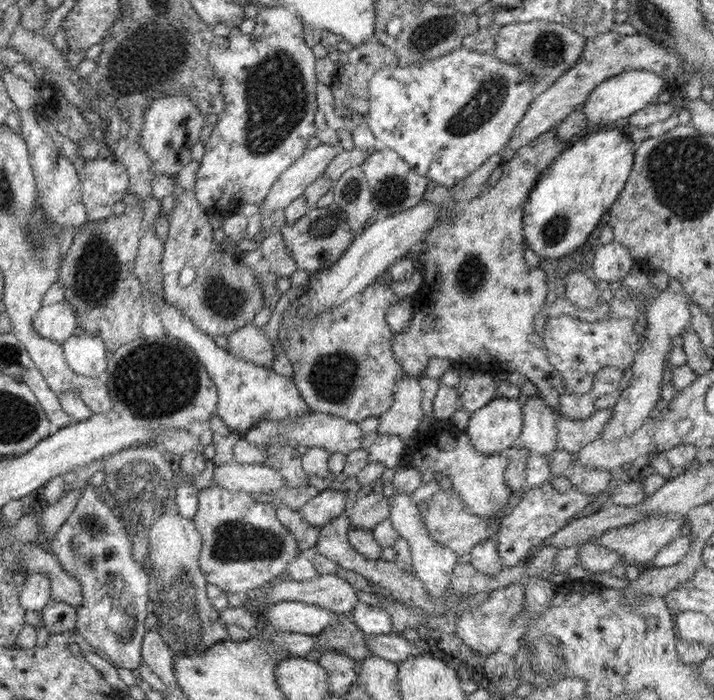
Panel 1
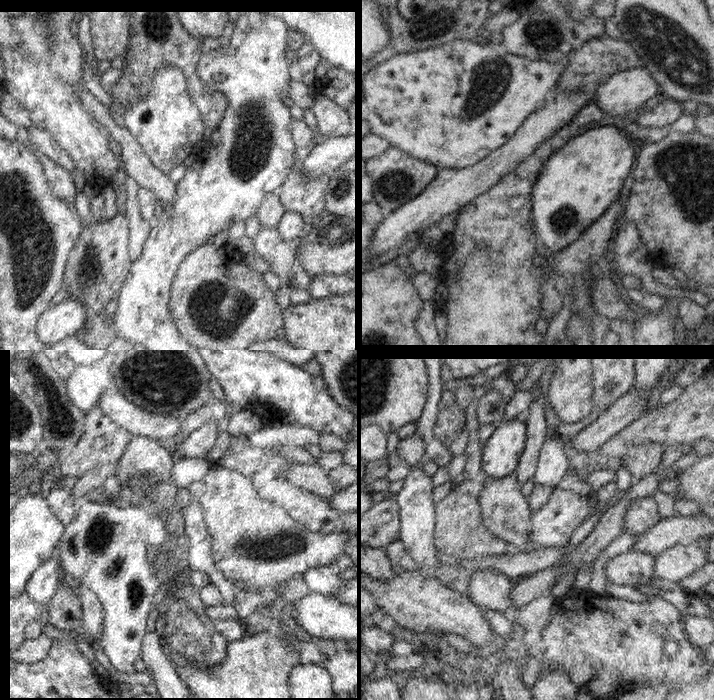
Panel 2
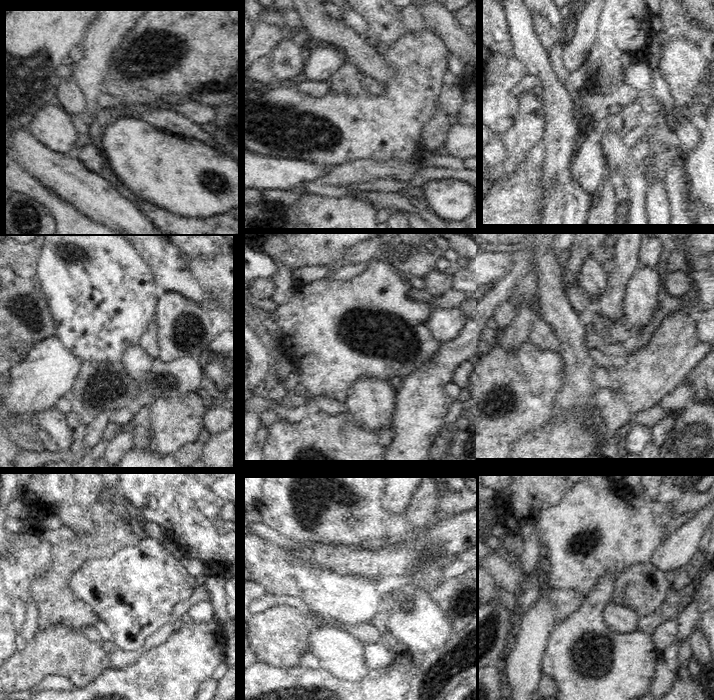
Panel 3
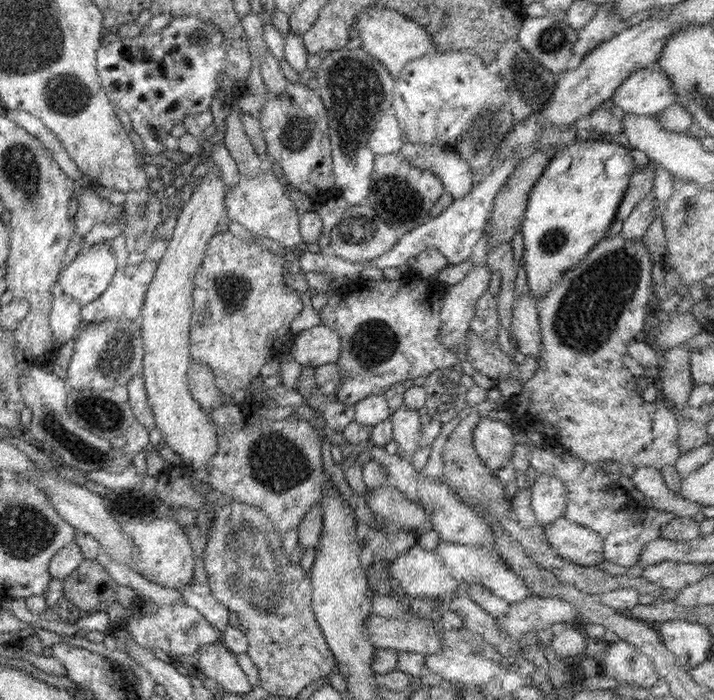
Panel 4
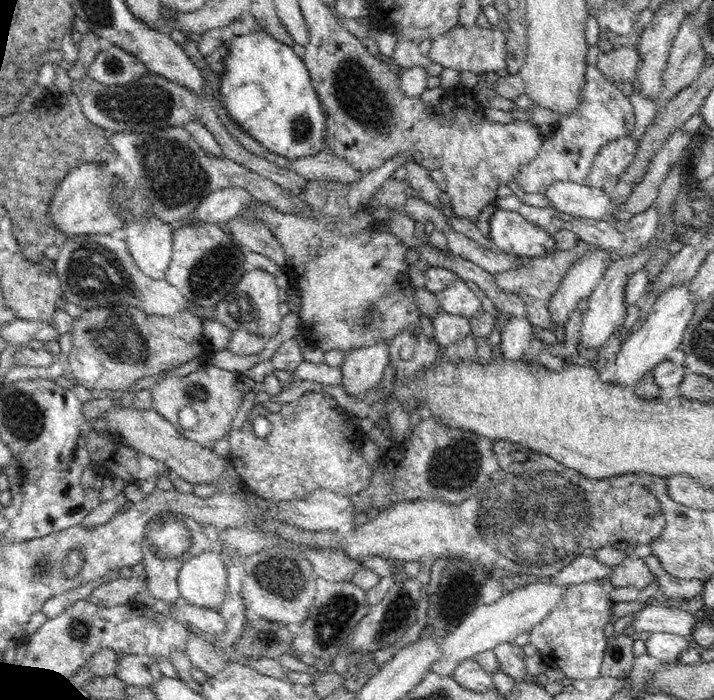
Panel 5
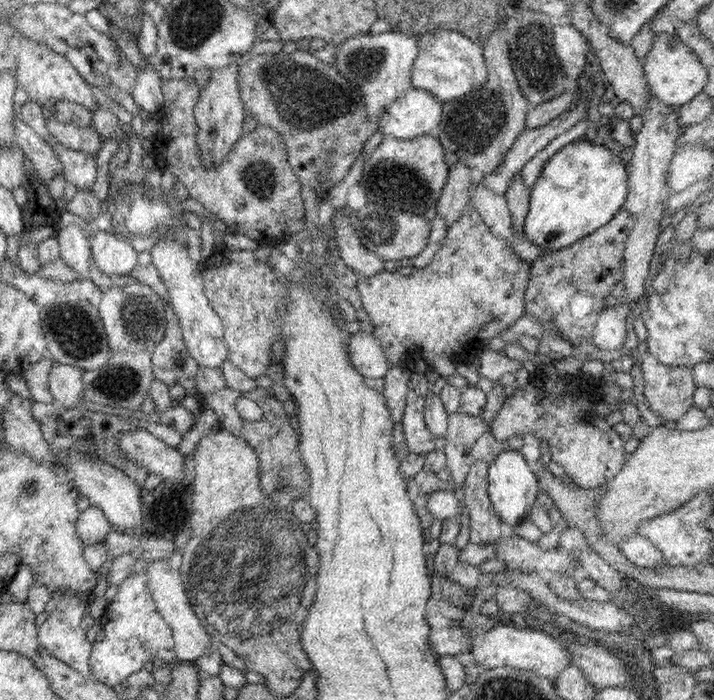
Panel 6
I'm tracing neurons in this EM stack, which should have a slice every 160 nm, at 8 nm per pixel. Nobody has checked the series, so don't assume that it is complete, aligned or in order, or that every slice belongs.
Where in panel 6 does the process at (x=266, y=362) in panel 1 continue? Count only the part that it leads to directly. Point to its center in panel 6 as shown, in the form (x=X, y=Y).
(x=368, y=358)

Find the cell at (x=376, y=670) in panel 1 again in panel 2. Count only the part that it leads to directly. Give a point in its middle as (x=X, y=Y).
(x=383, y=697)

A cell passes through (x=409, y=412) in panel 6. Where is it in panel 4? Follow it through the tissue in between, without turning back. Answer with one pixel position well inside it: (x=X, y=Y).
(x=373, y=410)

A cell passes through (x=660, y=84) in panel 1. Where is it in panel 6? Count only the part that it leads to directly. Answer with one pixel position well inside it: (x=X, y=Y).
(x=675, y=74)

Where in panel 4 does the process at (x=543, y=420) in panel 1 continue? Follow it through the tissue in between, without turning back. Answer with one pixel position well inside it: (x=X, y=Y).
(x=549, y=495)

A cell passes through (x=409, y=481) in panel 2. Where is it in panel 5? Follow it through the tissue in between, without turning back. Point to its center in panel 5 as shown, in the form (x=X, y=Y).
(x=458, y=298)

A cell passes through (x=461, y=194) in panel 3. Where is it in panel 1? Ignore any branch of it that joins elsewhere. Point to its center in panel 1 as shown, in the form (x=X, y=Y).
(x=494, y=428)

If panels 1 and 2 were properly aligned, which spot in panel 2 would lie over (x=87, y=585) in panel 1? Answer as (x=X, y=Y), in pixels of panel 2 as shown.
(x=90, y=585)

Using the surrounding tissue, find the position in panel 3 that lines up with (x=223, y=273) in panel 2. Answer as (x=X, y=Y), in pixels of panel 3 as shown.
(x=286, y=503)

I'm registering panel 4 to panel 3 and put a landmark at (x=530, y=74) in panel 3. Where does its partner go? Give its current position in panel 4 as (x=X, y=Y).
(x=592, y=551)

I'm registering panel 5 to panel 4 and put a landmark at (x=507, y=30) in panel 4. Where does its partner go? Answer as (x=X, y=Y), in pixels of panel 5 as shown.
(x=87, y=108)

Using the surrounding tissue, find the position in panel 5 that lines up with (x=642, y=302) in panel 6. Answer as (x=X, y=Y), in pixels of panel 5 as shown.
(x=390, y=52)

